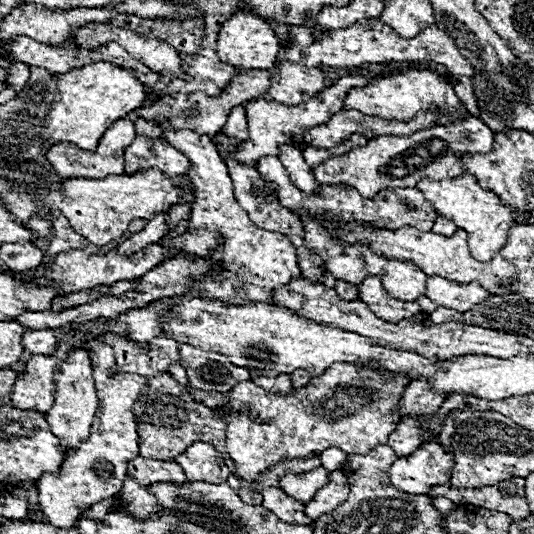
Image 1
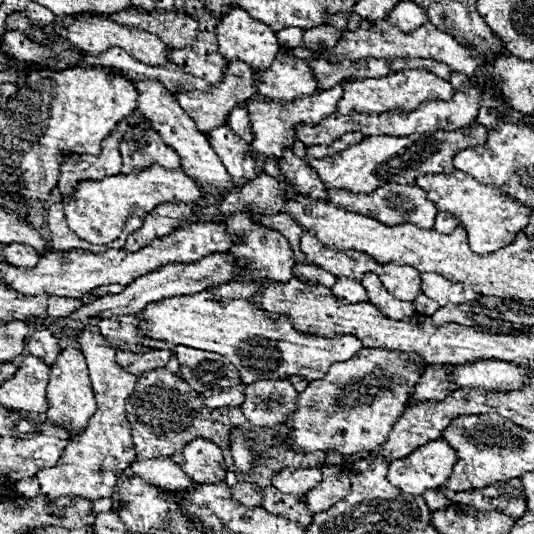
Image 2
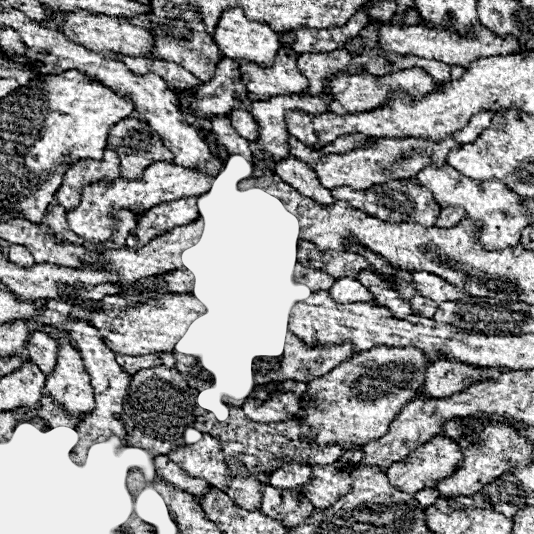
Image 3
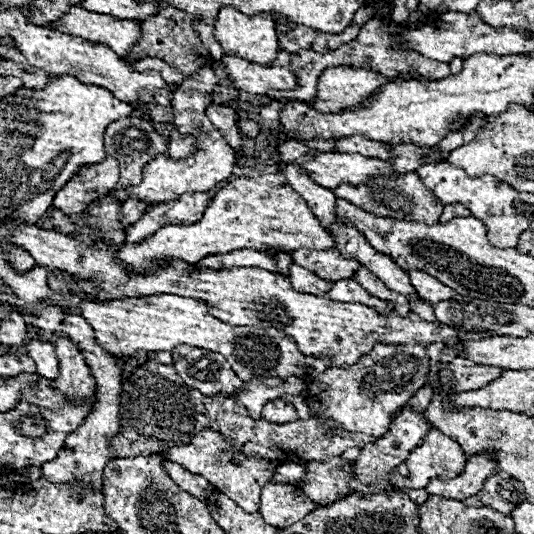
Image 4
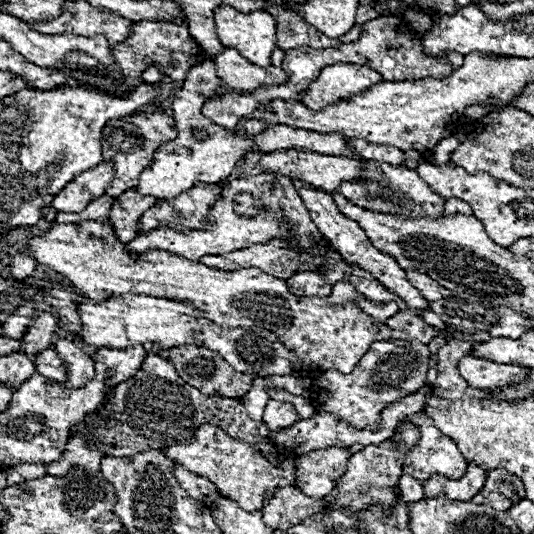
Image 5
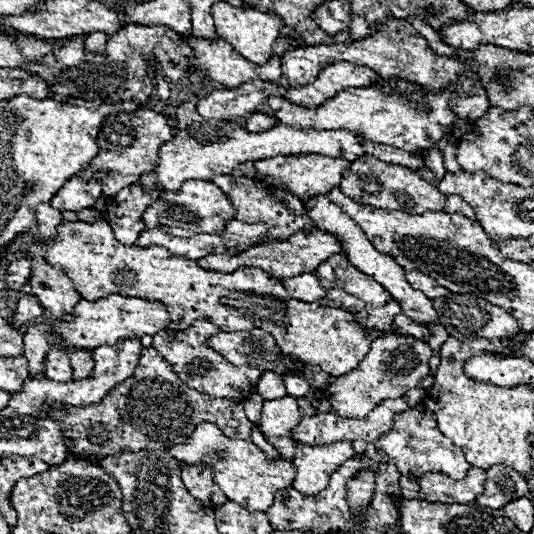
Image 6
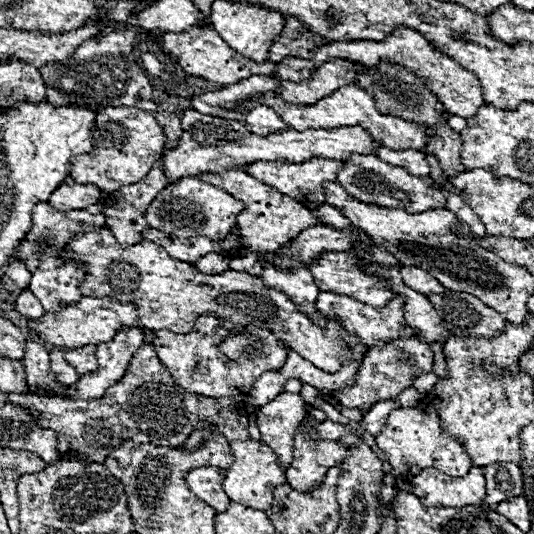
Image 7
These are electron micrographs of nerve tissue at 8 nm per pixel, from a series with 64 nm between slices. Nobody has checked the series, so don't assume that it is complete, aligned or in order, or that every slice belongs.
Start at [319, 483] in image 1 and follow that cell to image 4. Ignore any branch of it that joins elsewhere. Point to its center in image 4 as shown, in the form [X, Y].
[284, 474]

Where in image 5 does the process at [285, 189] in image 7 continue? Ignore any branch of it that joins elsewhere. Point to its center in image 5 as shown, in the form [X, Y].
[327, 174]

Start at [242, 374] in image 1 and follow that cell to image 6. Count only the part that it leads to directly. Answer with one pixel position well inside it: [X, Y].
[199, 367]

